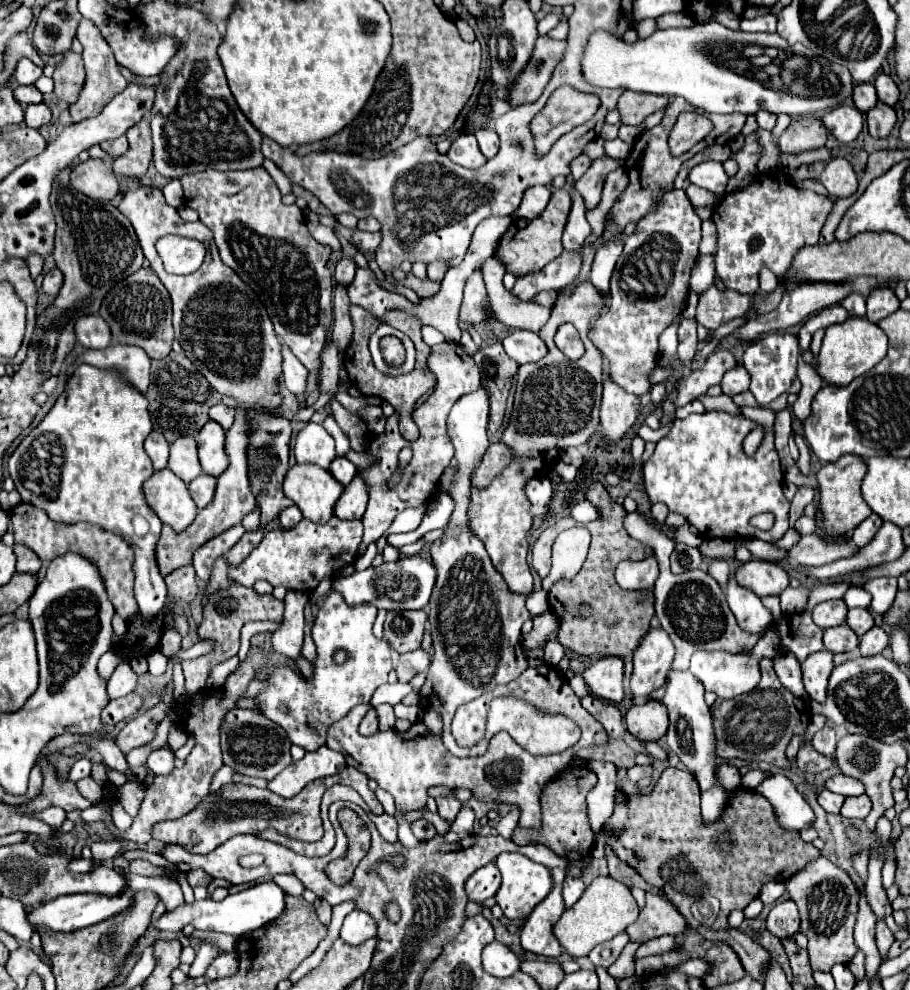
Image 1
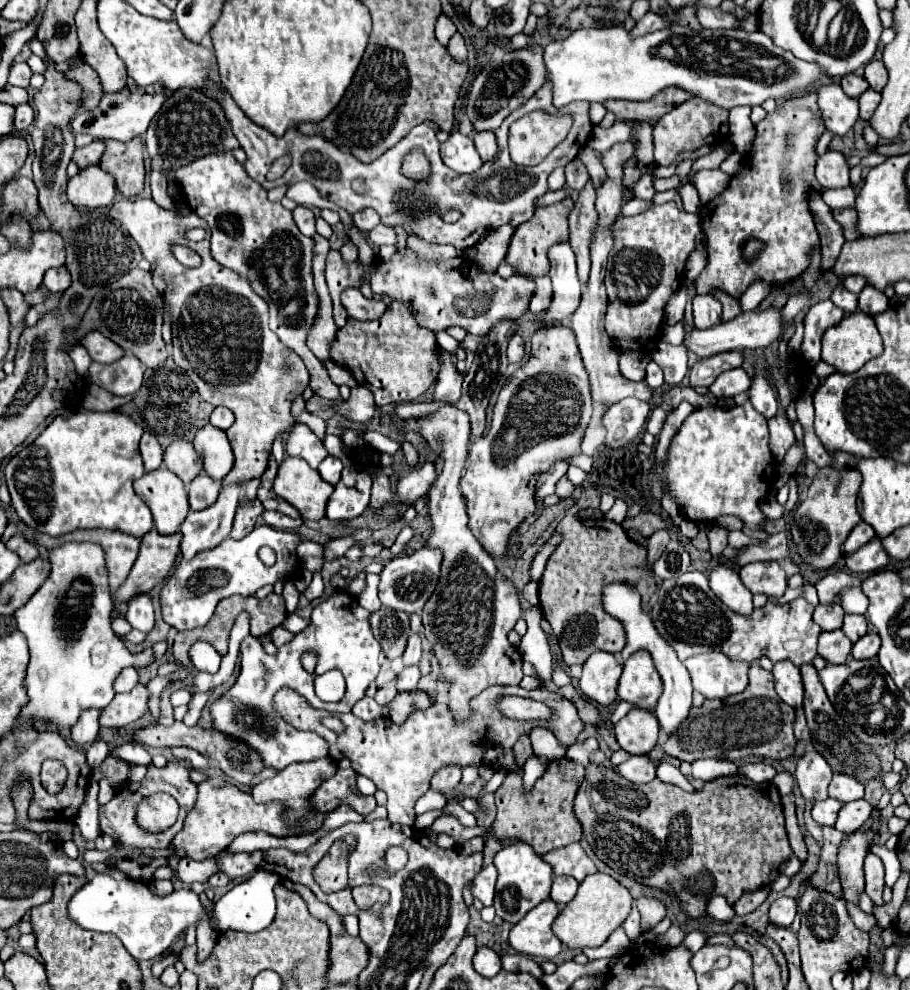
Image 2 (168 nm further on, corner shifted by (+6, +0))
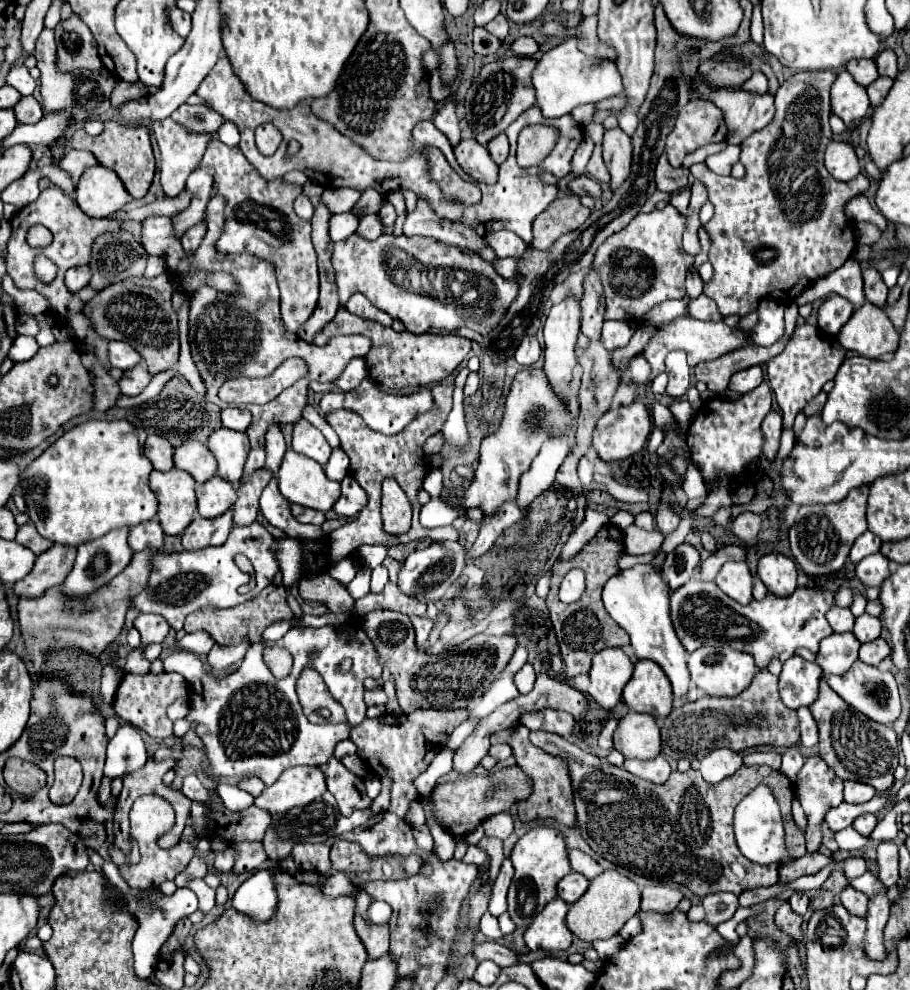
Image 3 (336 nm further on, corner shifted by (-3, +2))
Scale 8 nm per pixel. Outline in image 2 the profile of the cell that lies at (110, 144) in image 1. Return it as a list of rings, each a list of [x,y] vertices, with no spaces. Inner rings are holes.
[[[94,140],[92,144],[88,144],[88,146],[84,146],[84,148],[76,148],[72,160],[74,160],[74,162],[78,164],[78,168],[82,170],[82,168],[86,168],[86,166],[90,166],[90,164],[98,164],[102,152],[104,152],[104,144],[98,142],[98,140]]]

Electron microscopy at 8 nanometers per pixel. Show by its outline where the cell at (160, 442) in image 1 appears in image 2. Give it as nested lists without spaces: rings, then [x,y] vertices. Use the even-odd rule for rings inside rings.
[[[144,432],[142,440],[140,440],[140,454],[142,454],[142,460],[144,460],[146,472],[156,470],[156,468],[162,466],[162,446],[156,440],[154,434]]]

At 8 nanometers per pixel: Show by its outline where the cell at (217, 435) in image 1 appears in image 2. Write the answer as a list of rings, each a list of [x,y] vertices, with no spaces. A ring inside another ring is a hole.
[[[206,424],[202,430],[196,432],[196,438],[192,440],[194,448],[202,456],[204,472],[214,478],[222,480],[234,466],[234,452],[230,448],[230,442],[226,438],[226,432]]]

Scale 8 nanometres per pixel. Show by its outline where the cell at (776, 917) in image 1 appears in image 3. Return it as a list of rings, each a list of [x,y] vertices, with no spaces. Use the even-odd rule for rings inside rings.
[[[795,892],[789,900],[789,906],[791,906],[791,910],[795,912],[795,914],[805,914],[807,912],[807,906],[809,906],[809,898],[805,896],[805,894],[801,894],[801,892]]]

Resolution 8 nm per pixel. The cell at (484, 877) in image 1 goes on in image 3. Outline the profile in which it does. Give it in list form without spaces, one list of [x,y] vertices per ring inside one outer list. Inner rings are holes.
[[[505,858],[501,864],[501,872],[499,872],[499,876],[493,884],[493,890],[491,890],[489,912],[493,916],[501,916],[507,910],[507,888],[511,884],[511,878],[513,878],[513,866],[511,866],[511,860]]]

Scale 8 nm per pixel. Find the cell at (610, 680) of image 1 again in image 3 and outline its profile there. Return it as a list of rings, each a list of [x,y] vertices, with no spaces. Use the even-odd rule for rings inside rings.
[[[605,648],[593,656],[589,672],[589,694],[601,708],[613,708],[621,702],[623,686],[633,674],[633,662],[621,648]]]

